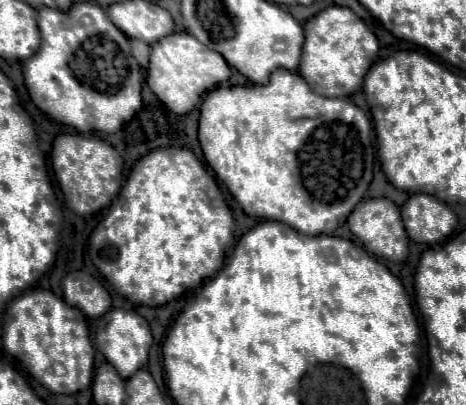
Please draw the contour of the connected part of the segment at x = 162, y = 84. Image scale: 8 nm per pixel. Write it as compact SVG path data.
M175 32L159 40L151 50L151 64L147 72L147 84L153 94L175 114L189 114L203 98L207 90L225 82L231 76L227 62L219 52L199 44L191 34Z

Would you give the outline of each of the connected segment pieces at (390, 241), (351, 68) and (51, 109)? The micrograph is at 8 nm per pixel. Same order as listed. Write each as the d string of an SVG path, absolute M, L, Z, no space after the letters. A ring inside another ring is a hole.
M369 198L355 206L355 210L347 218L349 230L363 242L363 246L371 255L389 260L389 262L403 262L409 256L407 232L403 228L403 220L399 208L389 198Z
M327 6L305 24L305 44L299 74L313 92L327 98L347 98L363 86L363 76L371 68L379 50L375 34L349 8Z
M95 2L75 4L69 14L53 8L39 8L41 48L23 64L23 76L31 100L51 118L79 132L117 132L141 108L141 68L131 56L129 40L111 24L105 10Z

